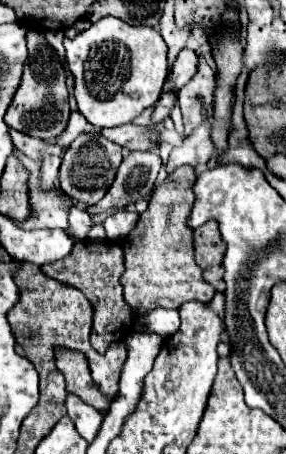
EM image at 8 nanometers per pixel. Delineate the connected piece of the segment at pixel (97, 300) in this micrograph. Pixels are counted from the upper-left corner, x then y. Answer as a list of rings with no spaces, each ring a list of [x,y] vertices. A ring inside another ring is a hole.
[[[77,241],[73,245],[73,251],[59,261],[43,265],[43,273],[49,277],[77,287],[93,305],[93,329],[91,329],[91,345],[95,351],[105,353],[111,343],[121,343],[133,333],[133,313],[127,303],[123,303],[123,291],[119,277],[123,273],[123,249],[121,245],[113,245],[113,241]]]

